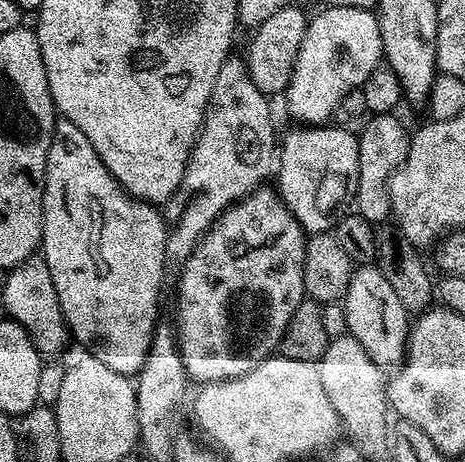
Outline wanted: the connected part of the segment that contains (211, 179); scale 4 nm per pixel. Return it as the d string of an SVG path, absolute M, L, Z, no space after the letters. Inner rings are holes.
M228 55L225 65L221 65L221 73L217 73L211 100L203 115L203 128L199 131L195 146L191 148L183 180L165 204L167 257L171 261L186 259L194 251L204 233L228 207L244 199L250 191L256 190L266 180L263 178L267 174L272 174L273 164L277 159L277 135L275 139L275 123L271 120L268 96L263 95L261 89L257 89L257 85L253 83L253 77L249 77L246 58L239 56L238 59L237 55Z

